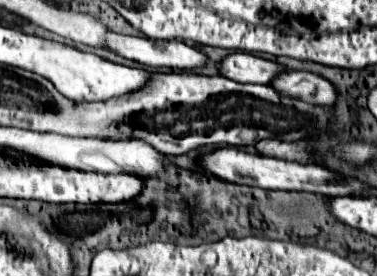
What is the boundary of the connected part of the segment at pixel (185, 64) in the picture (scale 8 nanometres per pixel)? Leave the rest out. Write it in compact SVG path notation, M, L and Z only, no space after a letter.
M106 33L106 49L150 69L170 67L170 69L190 71L192 67L202 67L206 63L204 53L176 39L154 41L146 37Z

